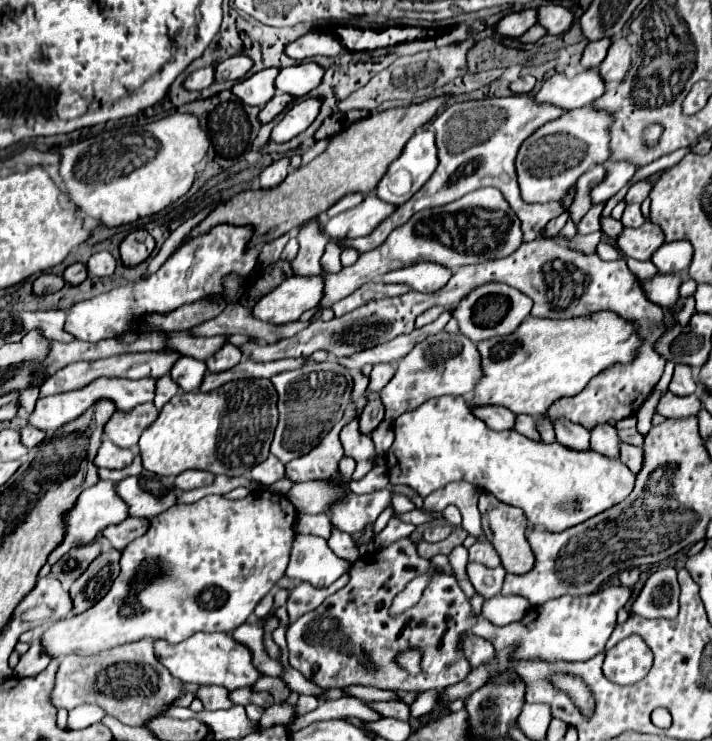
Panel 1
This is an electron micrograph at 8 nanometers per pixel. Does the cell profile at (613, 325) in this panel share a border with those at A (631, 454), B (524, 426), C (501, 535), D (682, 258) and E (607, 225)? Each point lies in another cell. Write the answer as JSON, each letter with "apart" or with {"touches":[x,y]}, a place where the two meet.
{"A":"apart","B":{"touches":[525,413]},"C":"apart","D":"apart","E":"apart"}

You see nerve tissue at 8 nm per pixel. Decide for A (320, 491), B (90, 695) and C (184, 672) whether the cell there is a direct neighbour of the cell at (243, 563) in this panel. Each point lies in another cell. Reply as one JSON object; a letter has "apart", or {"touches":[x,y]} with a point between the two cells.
{"A":{"touches":[292,502]},"B":{"touches":[106,649]},"C":{"touches":[189,636]}}

